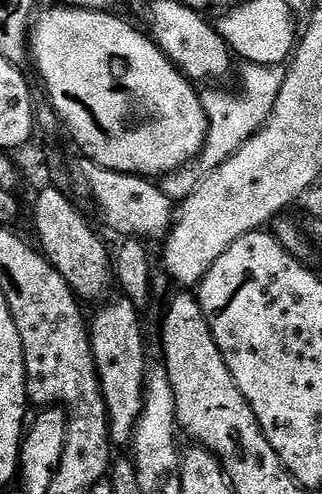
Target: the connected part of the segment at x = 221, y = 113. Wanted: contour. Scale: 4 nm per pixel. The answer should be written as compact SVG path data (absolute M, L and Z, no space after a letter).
M254 62L240 68L241 87L237 94L224 94L223 91L213 88L204 91L203 101L209 127L205 133L205 147L200 154L184 170L176 170L174 174L166 174L160 179L161 190L175 204L181 203L187 195L195 192L198 181L223 165L269 118L271 108L279 96L281 81L285 79L285 70L281 66L260 66Z

